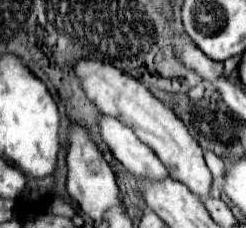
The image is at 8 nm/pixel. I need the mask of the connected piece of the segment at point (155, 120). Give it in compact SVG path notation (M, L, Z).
M80 61L76 65L76 73L82 81L88 99L94 101L96 107L106 115L114 115L118 121L126 123L126 127L130 127L138 135L138 139L142 139L142 143L146 143L160 157L160 161L170 171L172 179L178 179L202 199L210 197L212 173L206 167L202 149L198 141L188 133L186 125L174 115L174 111L170 111L170 107L158 101L140 81L132 79L116 67L98 61Z

